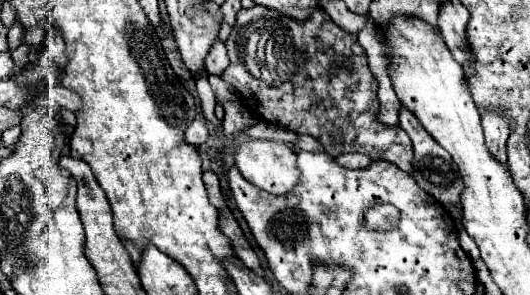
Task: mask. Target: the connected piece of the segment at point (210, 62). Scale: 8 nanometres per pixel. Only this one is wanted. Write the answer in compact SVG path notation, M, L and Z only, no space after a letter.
M215 39L215 45L211 47L211 53L207 55L207 61L205 61L205 67L207 67L207 73L213 73L213 75L221 75L223 69L229 65L229 57L227 57L227 47L221 39Z

